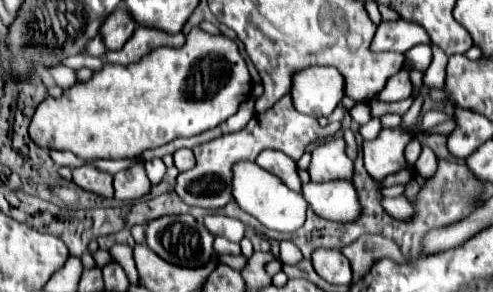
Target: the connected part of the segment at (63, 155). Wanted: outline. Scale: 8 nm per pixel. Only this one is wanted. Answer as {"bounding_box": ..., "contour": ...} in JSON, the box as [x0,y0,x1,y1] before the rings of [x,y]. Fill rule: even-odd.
{"bounding_box":[50,151,84,169],"contour":[[[50,151],[50,157],[54,159],[54,163],[66,165],[66,167],[70,167],[70,169],[74,169],[74,167],[78,167],[78,165],[84,163],[80,157],[76,157],[76,155],[70,153],[70,151]]]}

